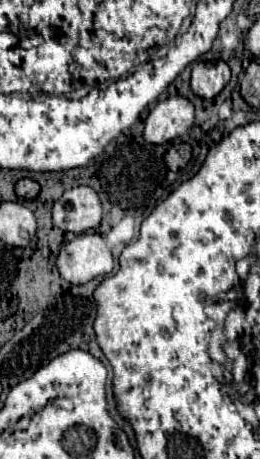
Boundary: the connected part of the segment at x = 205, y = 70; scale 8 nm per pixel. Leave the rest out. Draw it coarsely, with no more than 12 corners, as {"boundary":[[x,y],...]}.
{"boundary":[[196,62],[192,92],[214,98],[230,82],[226,62]]}

